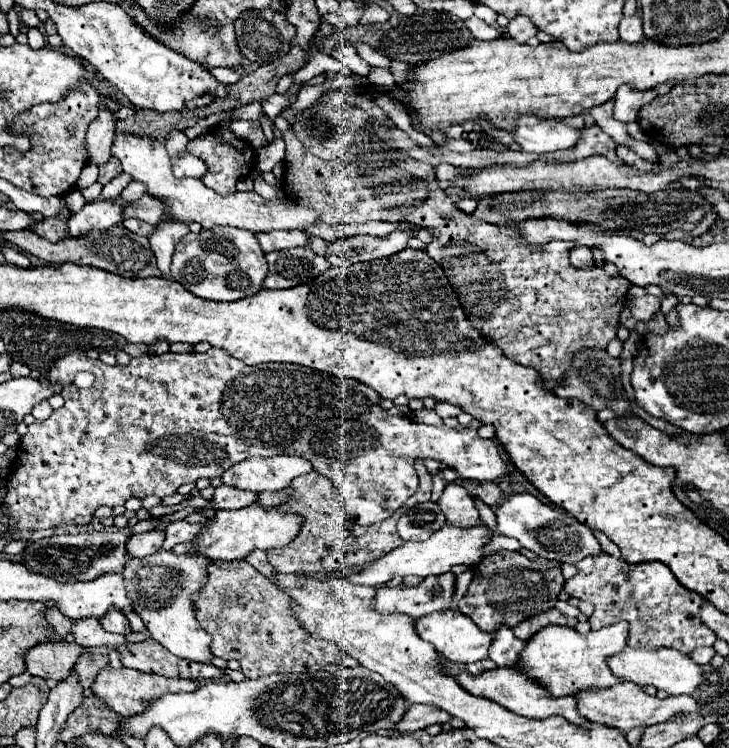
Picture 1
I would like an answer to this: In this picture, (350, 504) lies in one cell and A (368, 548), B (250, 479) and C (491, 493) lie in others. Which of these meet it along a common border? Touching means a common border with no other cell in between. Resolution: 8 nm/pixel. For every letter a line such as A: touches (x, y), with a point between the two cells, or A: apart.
A: touches (342, 506)
B: touches (270, 456)
C: touches (488, 482)

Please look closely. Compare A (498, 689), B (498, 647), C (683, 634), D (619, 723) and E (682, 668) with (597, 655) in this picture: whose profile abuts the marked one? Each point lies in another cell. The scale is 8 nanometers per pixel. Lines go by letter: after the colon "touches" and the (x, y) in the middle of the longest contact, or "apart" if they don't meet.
A: touches (543, 686)
B: touches (520, 656)
C: touches (614, 623)
D: touches (598, 689)
E: touches (609, 664)

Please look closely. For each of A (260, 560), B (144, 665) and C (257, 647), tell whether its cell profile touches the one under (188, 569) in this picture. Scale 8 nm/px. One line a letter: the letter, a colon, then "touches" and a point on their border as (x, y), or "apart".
A: apart
B: touches (175, 654)
C: touches (202, 627)

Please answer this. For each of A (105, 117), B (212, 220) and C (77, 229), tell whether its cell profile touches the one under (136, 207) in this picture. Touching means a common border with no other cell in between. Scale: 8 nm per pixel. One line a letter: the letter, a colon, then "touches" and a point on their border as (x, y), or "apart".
A: apart
B: touches (159, 201)
C: touches (121, 213)

